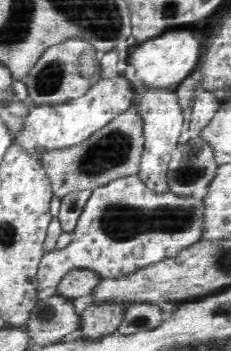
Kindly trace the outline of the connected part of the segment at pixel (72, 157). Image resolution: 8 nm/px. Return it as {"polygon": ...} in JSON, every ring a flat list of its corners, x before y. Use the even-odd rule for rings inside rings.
{"polygon":[[133,108,123,117,117,118,115,122,111,122,111,125,99,131,83,145,73,147,68,151,37,147,35,155,45,167,55,198,63,200,71,192,81,190,94,192,123,178,139,177,141,158,144,157,145,138,144,124,137,110]]}

